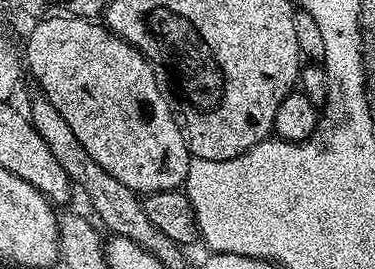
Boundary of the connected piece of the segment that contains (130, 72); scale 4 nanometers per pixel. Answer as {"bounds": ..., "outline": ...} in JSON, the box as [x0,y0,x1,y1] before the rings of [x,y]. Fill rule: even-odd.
{"bounds":[23,17,191,195],"outline":[[[46,17],[38,20],[34,25],[37,26],[29,33],[29,42],[25,45],[25,53],[23,49],[24,64],[27,69],[29,67],[30,71],[33,72],[34,79],[41,84],[40,92],[57,108],[59,115],[63,115],[63,119],[67,119],[67,127],[71,127],[71,131],[75,131],[75,139],[79,139],[79,143],[85,148],[87,155],[91,155],[91,159],[95,159],[95,163],[99,163],[99,167],[103,167],[108,173],[115,175],[115,179],[119,179],[119,183],[131,187],[138,194],[144,195],[155,191],[163,191],[164,189],[181,189],[185,184],[185,176],[189,170],[189,162],[191,160],[187,138],[175,113],[175,118],[173,118],[173,113],[169,110],[168,99],[161,94],[161,89],[157,86],[157,77],[153,74],[153,69],[149,66],[148,59],[135,46],[128,45],[124,41],[126,39],[124,36],[110,31],[104,24],[98,23],[93,19],[83,17]]]}

